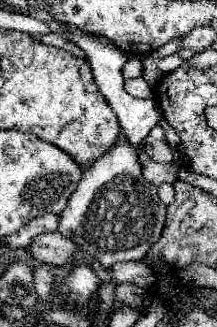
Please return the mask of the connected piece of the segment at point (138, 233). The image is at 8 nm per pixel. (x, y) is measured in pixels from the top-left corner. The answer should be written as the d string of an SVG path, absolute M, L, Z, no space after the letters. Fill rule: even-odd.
M121 134L117 144L103 158L83 168L77 190L71 194L67 208L59 214L57 232L87 250L101 266L111 268L117 262L145 258L163 232L165 208L167 206L157 196L157 188L143 178L135 150Z

